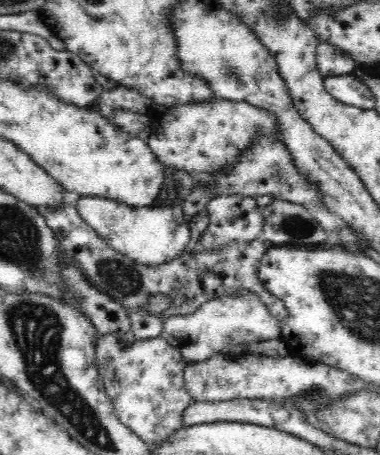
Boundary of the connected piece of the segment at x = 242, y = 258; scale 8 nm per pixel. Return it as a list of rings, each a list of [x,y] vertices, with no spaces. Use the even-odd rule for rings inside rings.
[[[229,194],[213,198],[206,209],[209,224],[200,235],[195,252],[183,250],[175,259],[156,265],[141,265],[135,260],[115,251],[79,215],[76,204],[63,202],[60,206],[40,208],[40,214],[53,230],[58,245],[67,258],[73,259],[85,278],[109,297],[117,300],[128,311],[131,329],[137,341],[159,337],[163,323],[173,316],[187,316],[194,313],[205,302],[223,295],[231,295],[239,289],[246,289],[256,295],[267,307],[270,315],[284,323],[288,310],[282,299],[275,297],[258,276],[258,267],[267,247],[263,244],[263,212],[255,198],[243,194]],[[164,293],[171,299],[170,308],[159,316],[151,316],[143,309],[148,298]]]

